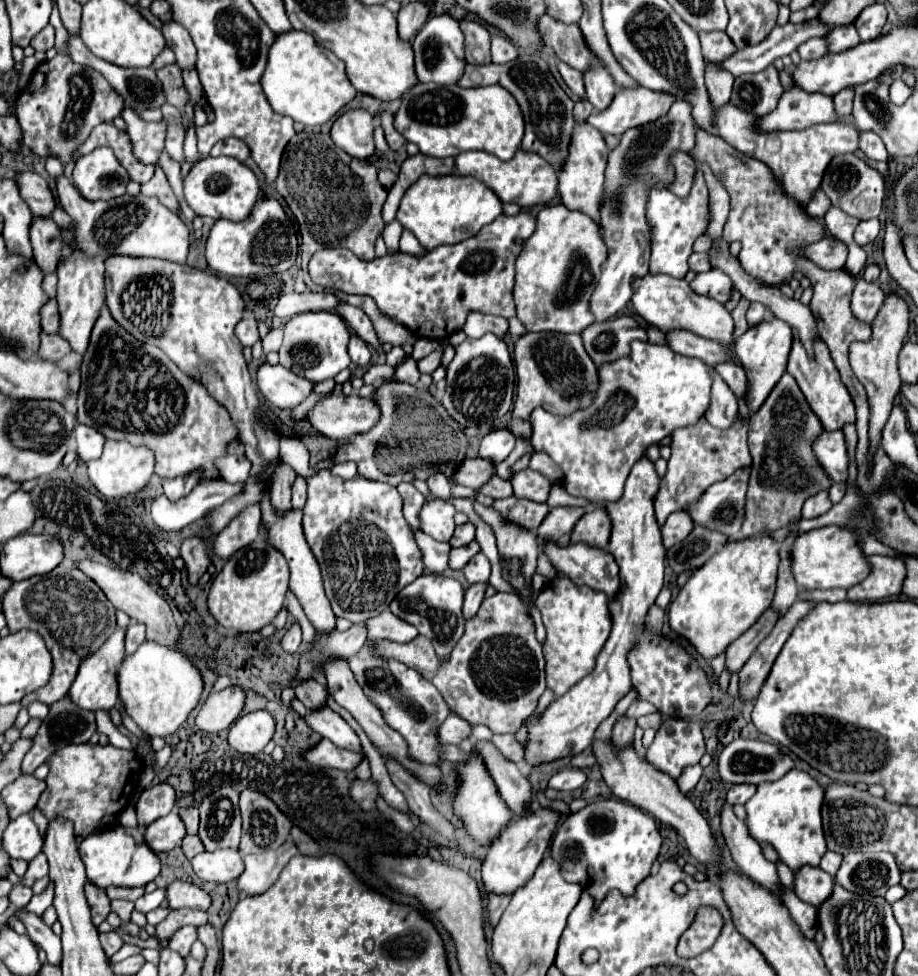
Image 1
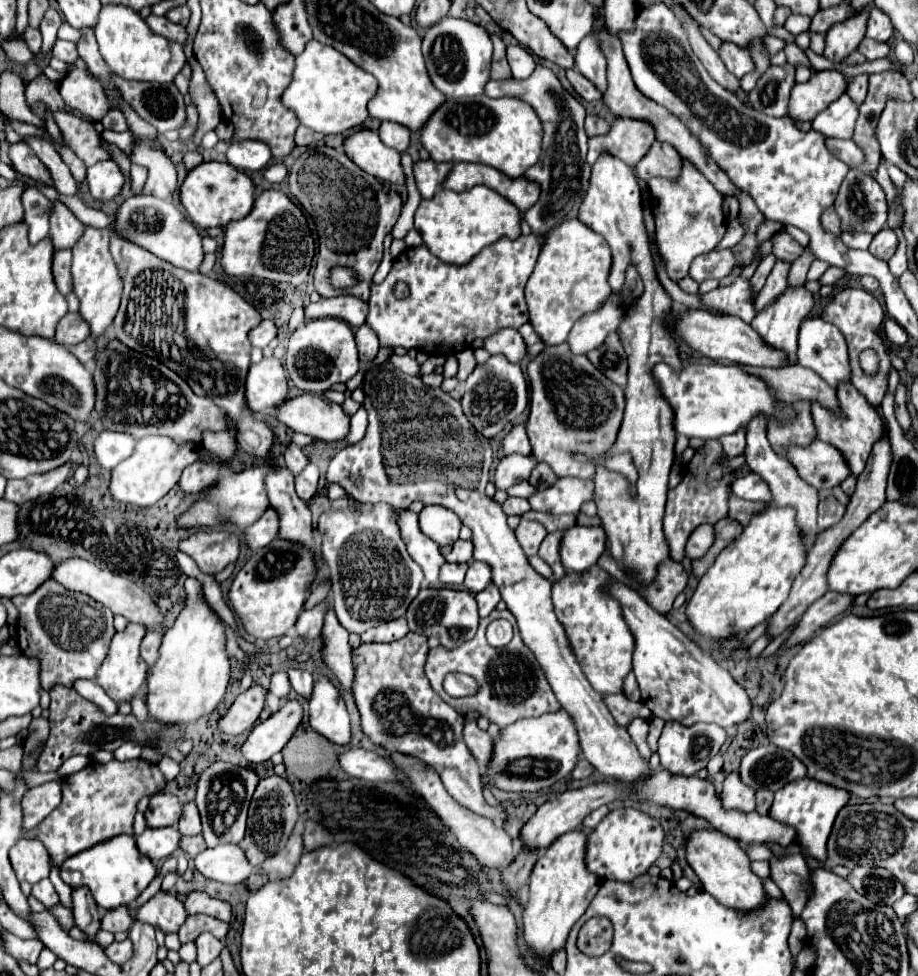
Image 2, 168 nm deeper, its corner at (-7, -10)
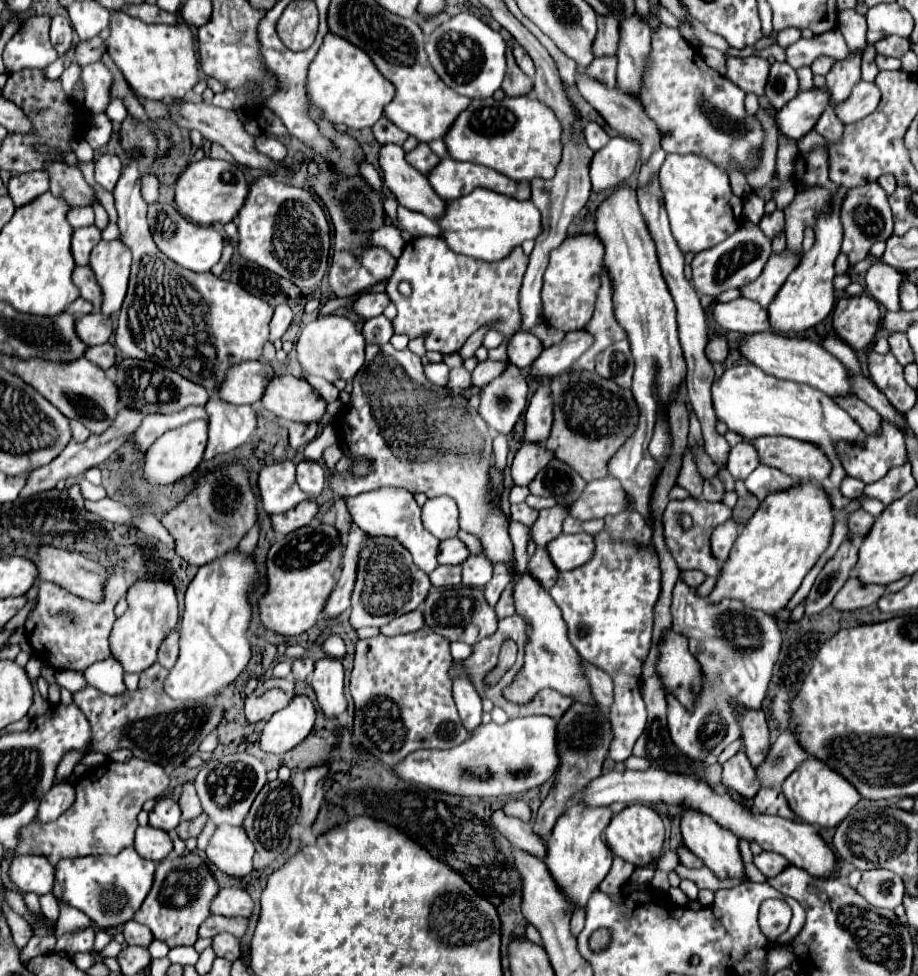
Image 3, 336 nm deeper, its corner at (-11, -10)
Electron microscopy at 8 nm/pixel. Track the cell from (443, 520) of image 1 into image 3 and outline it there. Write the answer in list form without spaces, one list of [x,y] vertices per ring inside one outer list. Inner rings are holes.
[[[449,496],[427,500],[423,506],[423,526],[439,540],[453,538],[459,532],[459,510]]]

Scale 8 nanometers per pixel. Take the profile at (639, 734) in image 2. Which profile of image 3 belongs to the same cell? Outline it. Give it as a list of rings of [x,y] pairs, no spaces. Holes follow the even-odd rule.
[[[617,514],[605,518],[605,528],[595,536],[595,554],[583,566],[569,572],[561,572],[555,586],[549,590],[551,598],[563,612],[563,620],[569,628],[569,638],[583,660],[607,672],[615,684],[615,702],[611,706],[611,726],[613,726],[613,742],[609,748],[609,756],[615,762],[623,762],[631,756],[631,750],[637,738],[643,734],[647,724],[647,710],[643,698],[639,694],[639,676],[643,662],[651,650],[651,630],[653,630],[653,606],[659,598],[659,558],[653,550],[643,548],[641,544],[651,542],[651,528],[645,526],[641,514]]]

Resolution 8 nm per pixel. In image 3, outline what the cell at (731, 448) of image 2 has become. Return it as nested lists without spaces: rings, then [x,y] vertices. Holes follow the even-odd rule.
[[[739,442],[737,446],[731,448],[729,458],[727,458],[727,470],[735,476],[735,478],[747,478],[749,472],[753,472],[759,466],[759,456],[753,444],[749,442]]]

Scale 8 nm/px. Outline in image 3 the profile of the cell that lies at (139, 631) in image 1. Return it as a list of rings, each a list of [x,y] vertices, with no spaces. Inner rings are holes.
[[[173,630],[159,646],[159,652],[157,652],[157,664],[161,664],[163,668],[171,668],[177,660],[177,630]]]

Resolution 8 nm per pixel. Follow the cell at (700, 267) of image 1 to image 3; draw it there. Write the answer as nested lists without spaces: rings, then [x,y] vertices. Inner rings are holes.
[[[743,222],[741,230],[737,230],[737,234],[729,236],[725,242],[717,244],[717,246],[713,246],[713,250],[705,250],[693,258],[693,262],[691,262],[693,286],[697,288],[699,294],[709,294],[715,298],[723,290],[739,288],[739,286],[753,282],[761,274],[769,256],[771,256],[771,240],[765,238],[765,234],[761,234],[759,226]]]

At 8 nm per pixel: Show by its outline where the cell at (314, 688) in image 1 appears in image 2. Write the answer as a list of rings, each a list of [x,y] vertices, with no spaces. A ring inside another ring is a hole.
[[[289,668],[287,670],[287,676],[291,680],[291,686],[297,694],[309,698],[311,692],[313,692],[313,676],[307,672],[307,670],[301,670],[301,668]]]

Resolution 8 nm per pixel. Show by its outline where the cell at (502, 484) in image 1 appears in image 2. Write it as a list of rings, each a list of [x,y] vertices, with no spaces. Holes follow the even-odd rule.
[[[507,498],[507,502],[503,504],[503,510],[505,510],[505,514],[517,514],[517,516],[521,516],[521,514],[529,512],[531,506],[523,498]]]

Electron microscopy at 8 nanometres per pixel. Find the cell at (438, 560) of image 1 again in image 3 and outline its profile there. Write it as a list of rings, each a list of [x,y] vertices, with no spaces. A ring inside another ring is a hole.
[[[377,488],[371,492],[363,492],[359,496],[353,498],[345,498],[347,510],[353,518],[353,522],[365,530],[365,534],[369,536],[393,536],[397,538],[411,554],[413,554],[413,562],[427,574],[431,574],[439,562],[437,562],[437,548],[439,548],[439,540],[433,538],[433,534],[429,534],[421,522],[421,508],[417,506],[413,494],[409,494],[407,490],[397,490],[397,488]]]

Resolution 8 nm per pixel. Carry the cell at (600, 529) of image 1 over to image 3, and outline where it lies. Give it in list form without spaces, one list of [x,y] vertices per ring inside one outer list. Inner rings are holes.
[[[559,534],[553,542],[547,544],[553,564],[563,570],[573,570],[587,564],[595,552],[593,534]]]

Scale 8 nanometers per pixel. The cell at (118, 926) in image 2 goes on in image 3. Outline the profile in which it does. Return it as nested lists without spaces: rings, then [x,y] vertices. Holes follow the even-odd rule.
[[[129,920],[123,924],[123,936],[125,936],[127,944],[135,944],[135,946],[143,946],[143,948],[147,948],[153,940],[153,934],[149,934],[149,928],[141,926],[135,920]]]

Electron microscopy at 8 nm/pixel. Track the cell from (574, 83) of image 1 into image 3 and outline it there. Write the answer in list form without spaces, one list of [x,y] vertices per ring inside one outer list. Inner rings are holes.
[[[599,58],[599,60],[593,60],[593,62],[583,70],[583,74],[589,76],[589,78],[595,78],[595,80],[599,80],[599,82],[603,82],[607,88],[615,88],[615,86],[617,86],[615,66],[617,66],[617,60],[615,60],[615,58]]]

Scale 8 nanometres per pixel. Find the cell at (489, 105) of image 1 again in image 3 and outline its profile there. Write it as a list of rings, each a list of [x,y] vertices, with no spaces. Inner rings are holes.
[[[517,96],[517,98],[475,98],[471,104],[457,116],[449,132],[445,134],[445,146],[447,154],[453,160],[463,160],[463,162],[473,162],[473,164],[483,164],[487,168],[493,168],[511,180],[533,180],[537,176],[541,178],[553,178],[557,160],[561,156],[561,124],[553,110],[539,102],[535,96]]]

